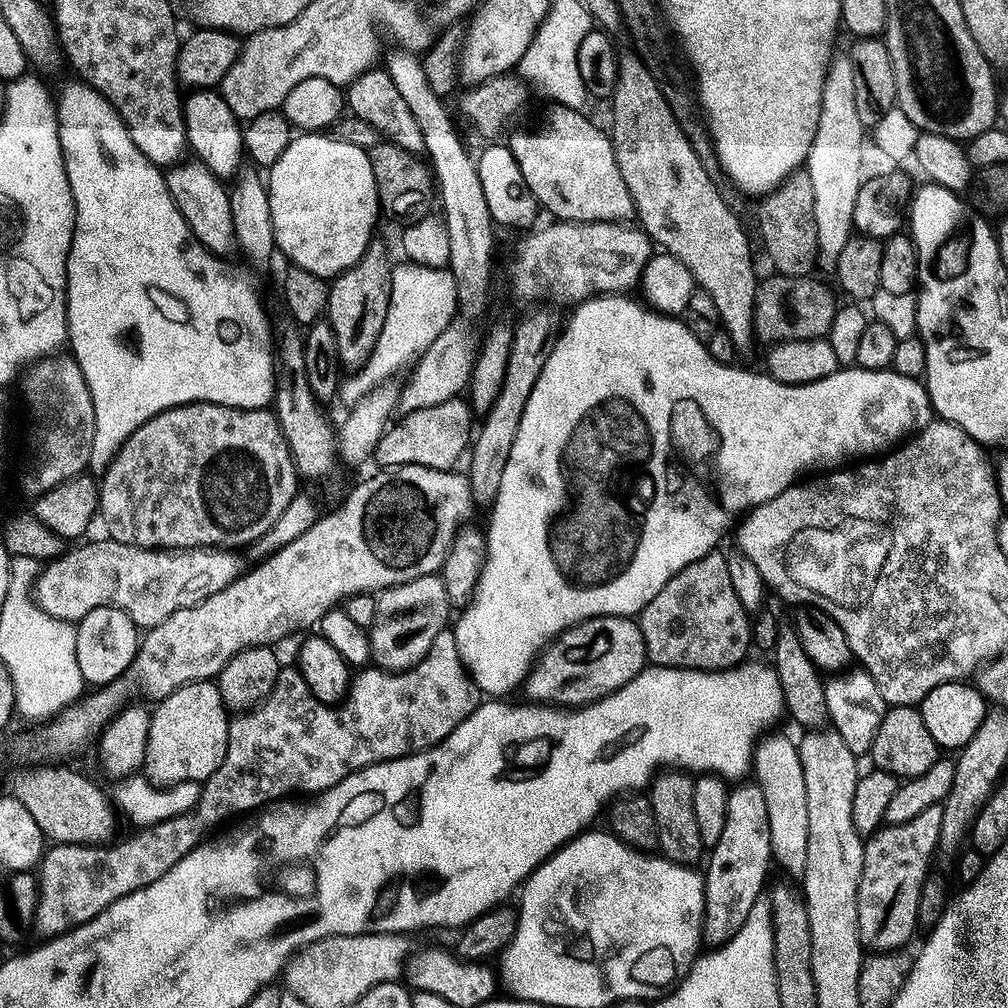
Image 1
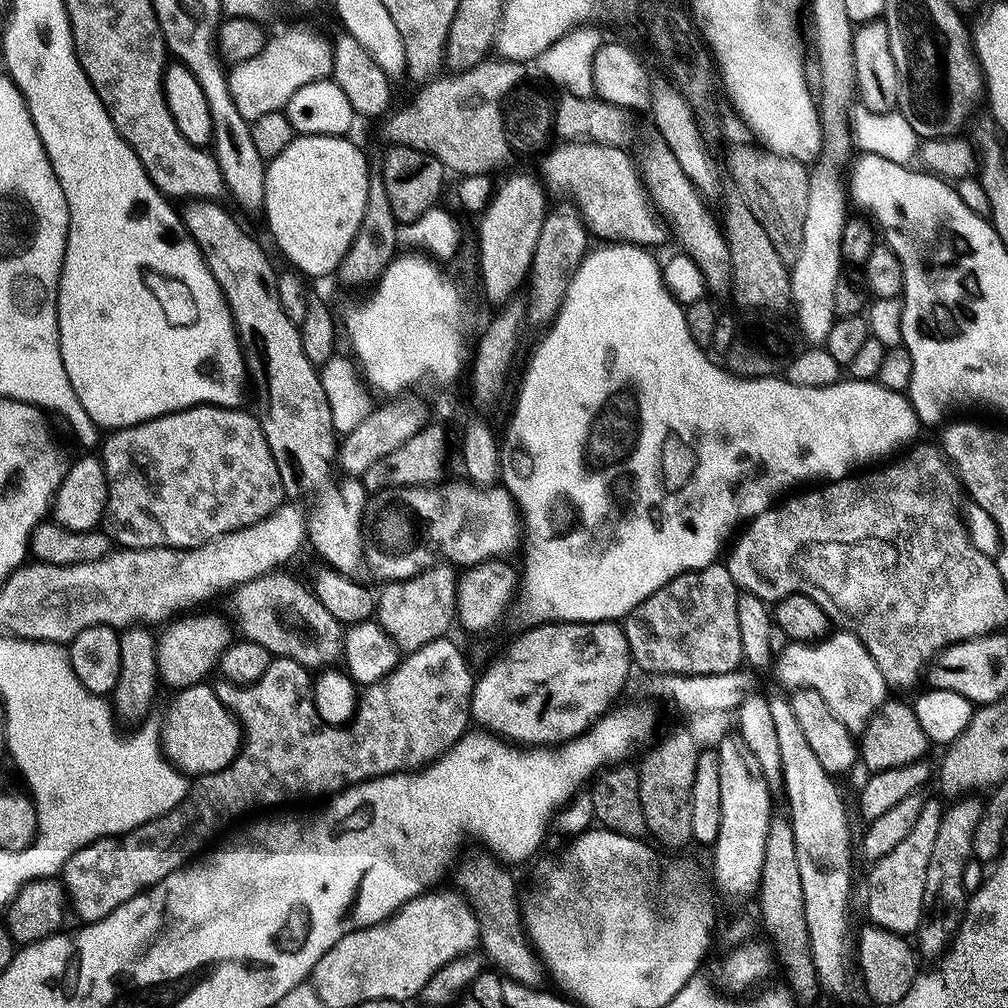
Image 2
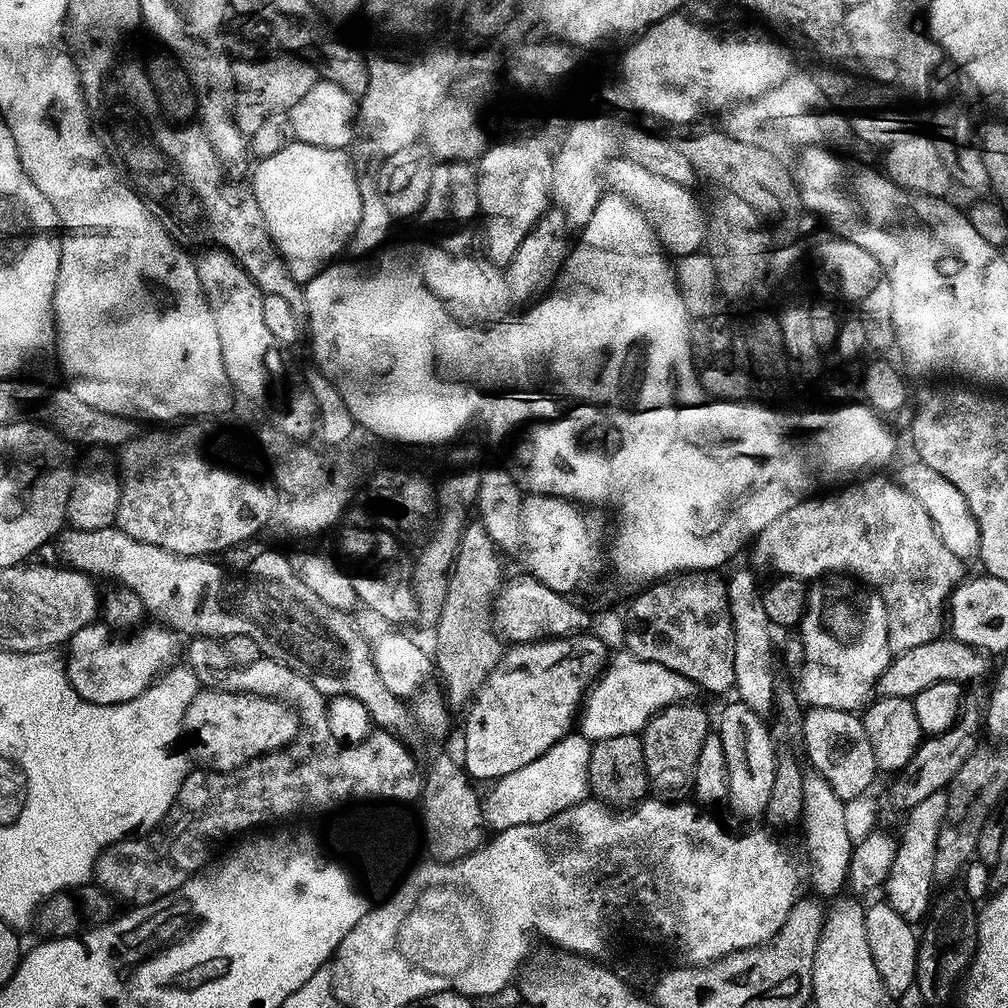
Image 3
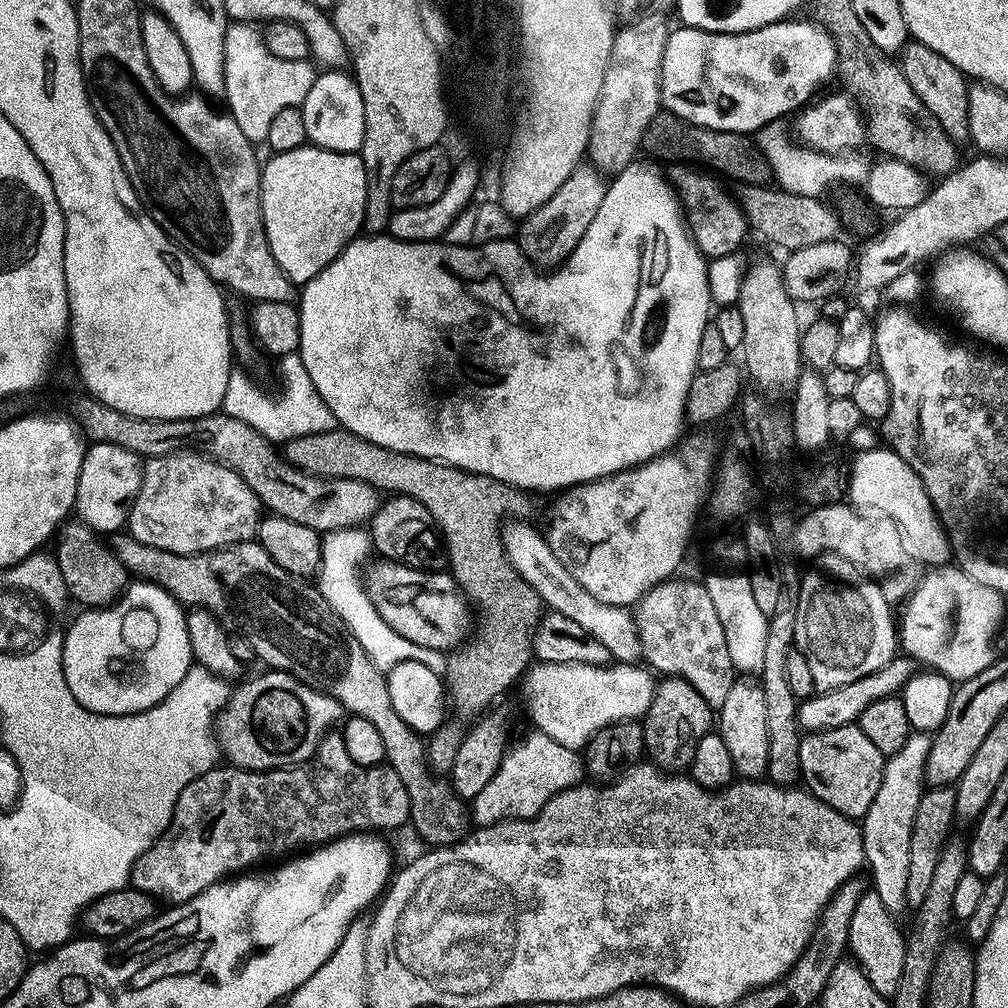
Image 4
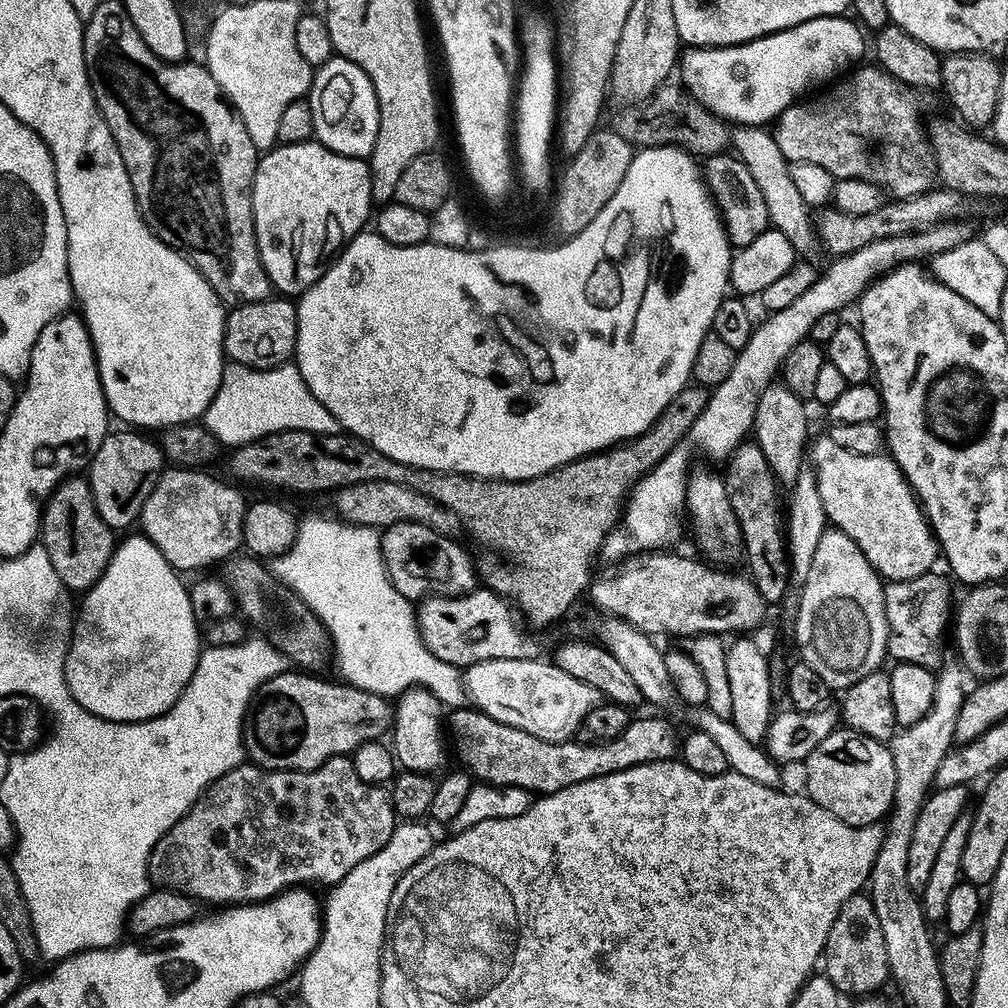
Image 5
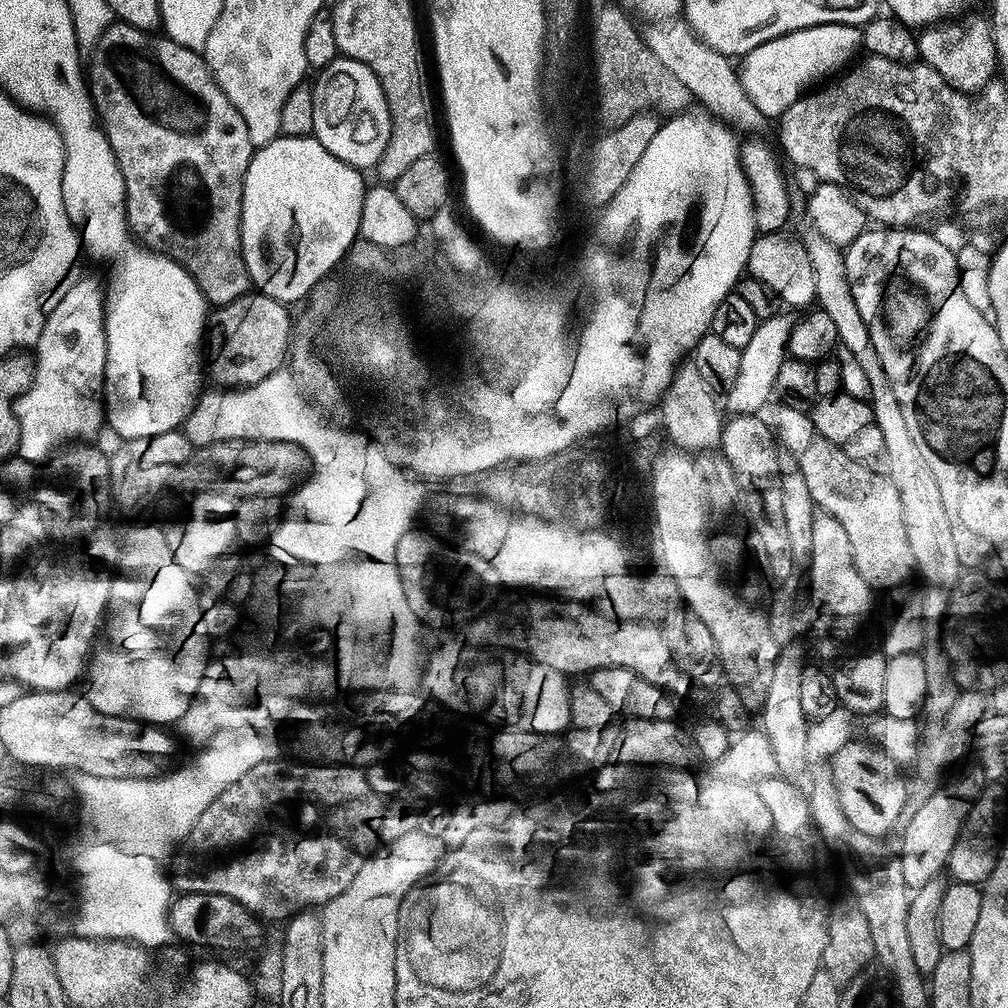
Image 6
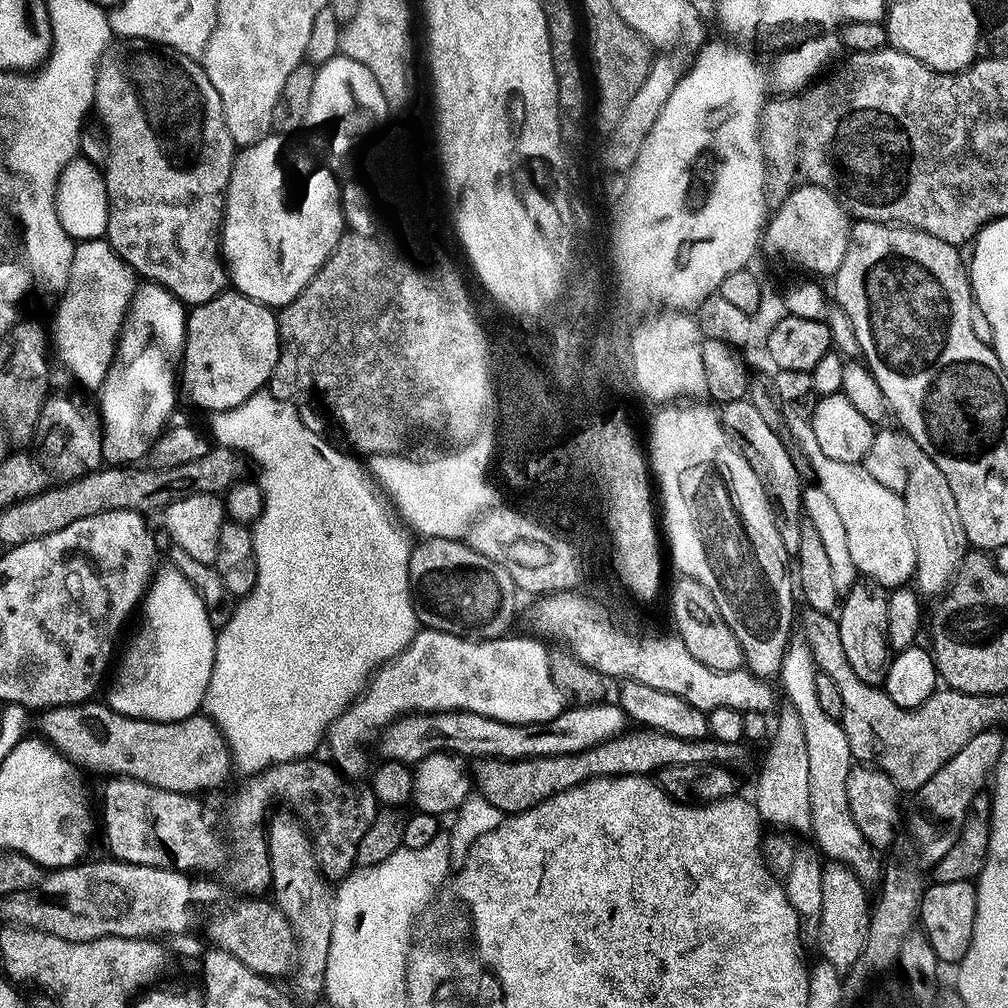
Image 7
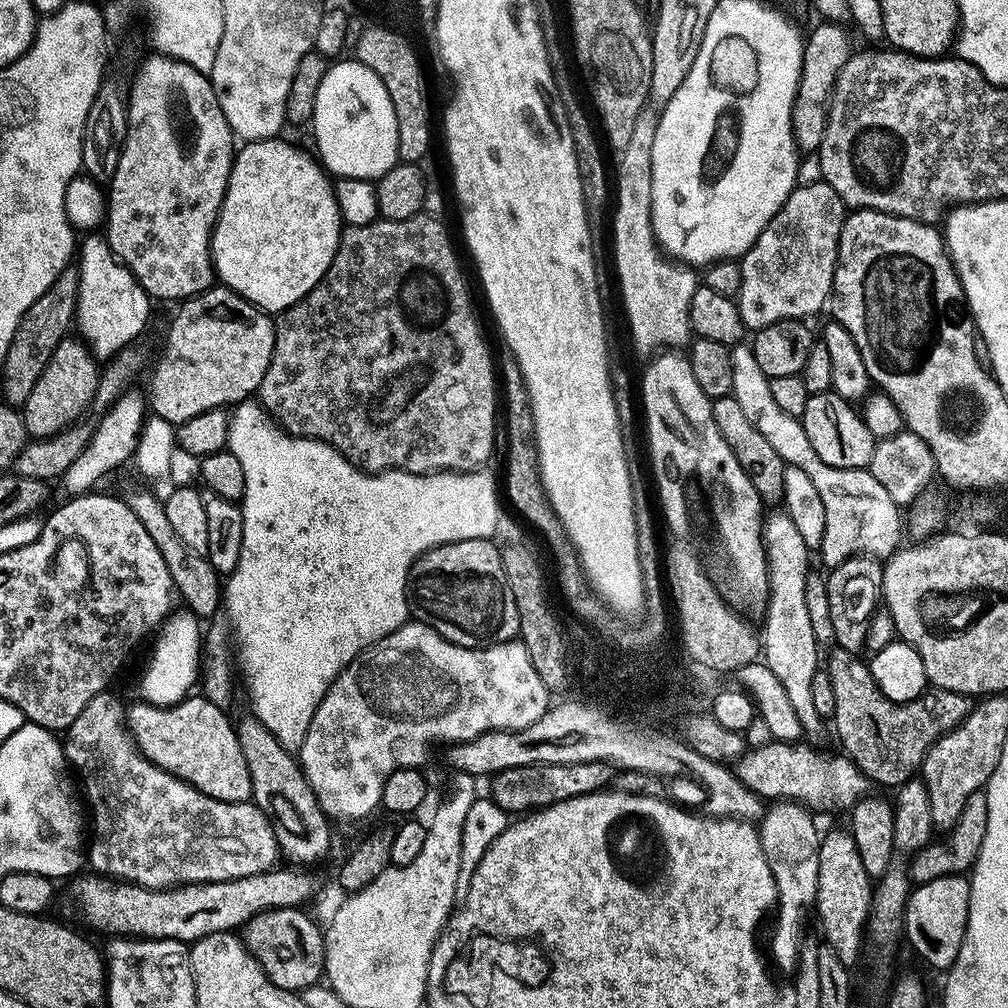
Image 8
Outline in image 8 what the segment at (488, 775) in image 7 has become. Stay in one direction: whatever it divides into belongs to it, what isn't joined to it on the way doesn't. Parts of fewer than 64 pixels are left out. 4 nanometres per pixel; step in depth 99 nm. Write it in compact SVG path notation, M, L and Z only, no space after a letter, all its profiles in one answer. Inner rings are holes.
M773 742L745 751L743 757L735 761L734 771L746 787L765 801L791 800L816 814L831 808L850 810L870 792L868 777L847 756L827 756L807 748L804 742ZM598 762L518 766L497 772L491 777L490 799L507 814L527 814L558 802L566 802L566 798L578 798L582 794L599 792L613 783L613 777L612 765Z

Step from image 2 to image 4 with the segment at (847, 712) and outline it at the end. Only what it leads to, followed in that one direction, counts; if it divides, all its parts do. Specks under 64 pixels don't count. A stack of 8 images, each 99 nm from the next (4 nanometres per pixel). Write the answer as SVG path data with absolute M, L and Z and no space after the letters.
M825 554L819 557L818 564L820 564L820 568L814 569L813 572L805 571L803 573L801 593L798 599L795 647L800 649L800 653L804 655L806 662L810 662L810 671L814 674L816 691L825 692L826 690L834 690L838 686L846 686L846 682L854 682L854 678L862 678L866 674L874 674L879 668L886 666L886 662L890 662L898 652L898 624L894 619L894 614L892 618L893 605L889 604L888 599L882 594L882 590L877 586L876 581L871 576L864 575L855 564L835 554Z

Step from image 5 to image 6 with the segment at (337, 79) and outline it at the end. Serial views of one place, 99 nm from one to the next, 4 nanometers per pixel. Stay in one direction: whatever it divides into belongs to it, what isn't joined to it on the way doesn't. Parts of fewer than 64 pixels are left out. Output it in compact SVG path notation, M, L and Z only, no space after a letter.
M337 58L319 69L314 83L314 135L330 154L361 170L375 169L390 141L390 110L380 79L362 62Z

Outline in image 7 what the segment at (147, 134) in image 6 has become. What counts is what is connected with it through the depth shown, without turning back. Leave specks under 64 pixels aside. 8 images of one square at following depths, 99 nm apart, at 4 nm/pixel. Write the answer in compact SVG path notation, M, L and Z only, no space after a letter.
M124 42L116 53L113 51L101 63L96 73L95 111L100 111L104 124L108 127L110 140L110 159L107 161L106 179L110 197L108 213L108 230L106 239L112 249L136 272L137 277L145 281L162 284L165 288L176 293L185 306L195 306L202 302L210 302L210 298L218 298L218 294L226 291L230 284L230 273L222 255L222 229L224 226L224 206L228 183L232 177L232 168L236 165L238 145L230 132L226 120L222 98L218 90L214 90L214 82L206 74L203 63L199 59L175 52L172 48L157 46L151 42Z

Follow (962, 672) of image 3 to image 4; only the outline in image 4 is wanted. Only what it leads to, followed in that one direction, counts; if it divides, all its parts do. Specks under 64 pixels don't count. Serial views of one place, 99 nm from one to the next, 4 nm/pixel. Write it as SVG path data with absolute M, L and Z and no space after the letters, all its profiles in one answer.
M897 654L892 657L890 662L886 662L886 666L882 666L874 674L854 678L854 682L846 682L846 686L838 686L834 690L817 692L809 700L799 701L796 710L799 727L805 733L809 733L838 730L838 726L856 724L860 719L862 710L866 710L866 706L878 702L878 698L890 698L903 692L906 682L910 682L910 678L915 676L917 671L918 665L911 656Z

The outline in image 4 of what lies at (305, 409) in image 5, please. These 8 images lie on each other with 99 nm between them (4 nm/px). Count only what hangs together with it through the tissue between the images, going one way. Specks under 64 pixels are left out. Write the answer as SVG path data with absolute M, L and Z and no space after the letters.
M299 351L279 357L278 364L284 371L284 389L277 396L271 396L266 389L259 388L246 373L234 370L228 375L222 411L230 418L246 422L263 436L269 435L268 424L284 424L288 434L296 433L301 436L325 431L326 426L333 423L333 418L322 398L314 390L310 374L306 374Z

